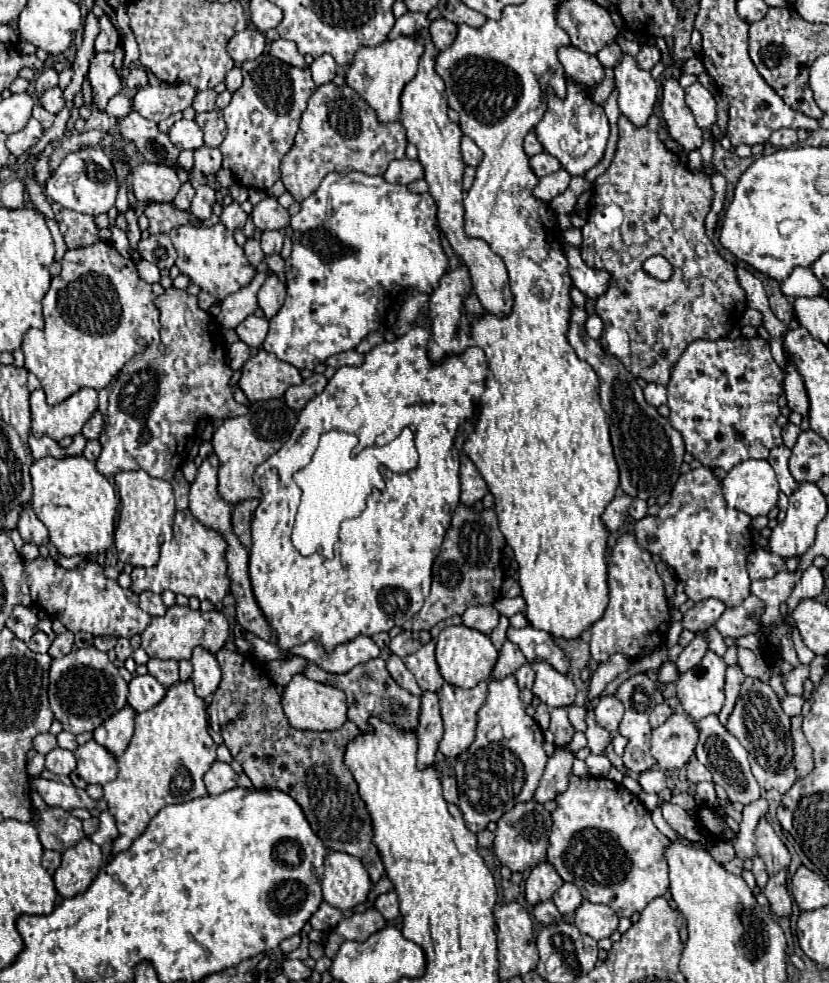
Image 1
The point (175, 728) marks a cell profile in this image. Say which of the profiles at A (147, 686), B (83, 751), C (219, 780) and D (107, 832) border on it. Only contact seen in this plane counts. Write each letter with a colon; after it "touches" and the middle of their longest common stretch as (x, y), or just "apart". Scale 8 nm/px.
A: touches (155, 704)
B: touches (116, 775)
C: touches (204, 775)
D: touches (116, 830)

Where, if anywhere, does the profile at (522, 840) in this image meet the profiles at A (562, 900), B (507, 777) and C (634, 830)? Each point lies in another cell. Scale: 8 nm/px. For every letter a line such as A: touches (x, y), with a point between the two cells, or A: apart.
A: apart
B: touches (513, 806)
C: touches (548, 836)

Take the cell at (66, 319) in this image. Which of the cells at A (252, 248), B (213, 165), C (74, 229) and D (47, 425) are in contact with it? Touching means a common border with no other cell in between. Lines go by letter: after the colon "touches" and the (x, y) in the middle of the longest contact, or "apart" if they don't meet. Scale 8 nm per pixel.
A: apart
B: apart
C: touches (85, 246)
D: touches (65, 398)

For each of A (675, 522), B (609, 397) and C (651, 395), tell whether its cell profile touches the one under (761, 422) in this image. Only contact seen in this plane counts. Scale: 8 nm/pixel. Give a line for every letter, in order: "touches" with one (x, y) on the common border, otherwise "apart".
A: touches (707, 466)
B: touches (678, 432)
C: touches (666, 394)

